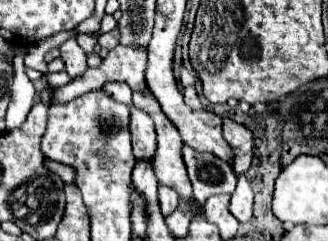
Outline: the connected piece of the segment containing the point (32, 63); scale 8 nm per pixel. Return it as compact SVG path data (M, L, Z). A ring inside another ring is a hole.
M63 31L63 33L57 33L55 37L49 37L49 39L43 39L43 41L35 43L35 45L31 45L31 47L29 47L29 53L27 53L27 57L25 57L25 65L27 65L27 67L33 67L33 69L37 69L37 71L41 71L43 75L47 75L49 71L47 71L47 67L43 67L43 55L45 55L49 49L53 49L53 47L59 47L63 41L67 41L67 39L73 37L73 35L75 35L73 31Z

